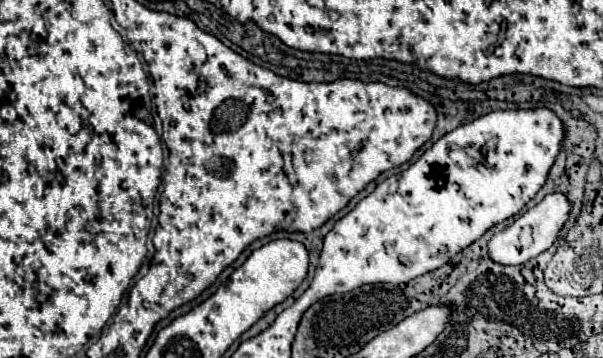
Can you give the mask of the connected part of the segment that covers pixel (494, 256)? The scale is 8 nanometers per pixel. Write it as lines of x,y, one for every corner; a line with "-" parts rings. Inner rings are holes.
548,193
538,205
528,209
522,217
518,217
510,227
496,233
488,243
488,255
492,261
502,265
522,265
528,259
544,253
552,247
552,243
558,239
560,229
564,227
568,213
572,209
572,203
562,193

